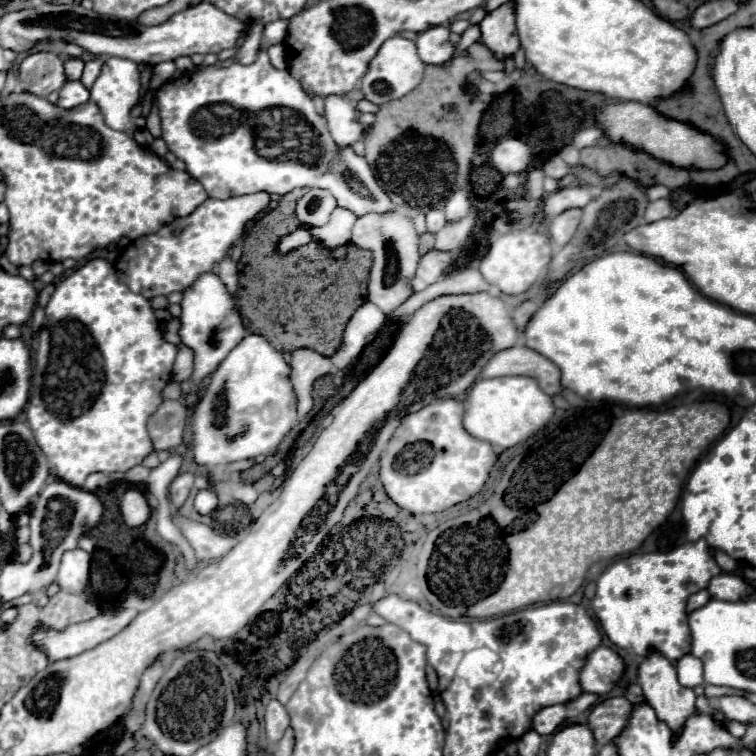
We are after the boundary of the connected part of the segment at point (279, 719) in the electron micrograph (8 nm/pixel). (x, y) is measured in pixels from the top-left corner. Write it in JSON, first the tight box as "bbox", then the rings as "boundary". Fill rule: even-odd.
{"bbox":[266,700,290,744],"boundary":[[[272,700],[266,706],[266,736],[272,744],[278,744],[278,740],[282,738],[284,730],[290,726],[290,716],[286,712],[286,708],[278,702]]]}

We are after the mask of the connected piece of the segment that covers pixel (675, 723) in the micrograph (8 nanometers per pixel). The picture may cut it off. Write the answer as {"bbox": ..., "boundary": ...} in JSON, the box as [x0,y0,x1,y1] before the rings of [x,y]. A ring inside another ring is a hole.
{"bbox":[638,652,696,742],"boundary":[[[650,652],[644,662],[640,664],[640,670],[638,670],[638,676],[640,676],[640,686],[642,686],[642,692],[644,692],[644,698],[646,702],[652,706],[652,710],[656,712],[658,720],[662,720],[672,732],[674,732],[674,740],[676,742],[676,736],[680,736],[680,732],[684,730],[684,724],[686,720],[694,714],[694,708],[696,708],[696,694],[692,692],[692,688],[686,688],[678,682],[676,678],[676,668],[672,666],[670,660],[666,660],[662,654],[658,652]]]}

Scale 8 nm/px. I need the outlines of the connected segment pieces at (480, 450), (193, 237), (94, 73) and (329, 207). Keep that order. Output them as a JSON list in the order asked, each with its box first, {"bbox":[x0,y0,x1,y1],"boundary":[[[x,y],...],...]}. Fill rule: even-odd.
[{"bbox":[380,398,496,514],"boundary":[[[454,398],[436,400],[422,410],[404,416],[380,458],[380,480],[388,496],[414,514],[442,512],[476,496],[486,484],[496,462],[492,444],[476,440],[462,426],[464,404]],[[428,442],[432,450],[404,450],[408,444]]]},{"bbox":[116,192,270,298],"boundary":[[[256,192],[256,194],[244,194],[244,196],[234,196],[234,198],[226,198],[226,200],[214,200],[208,198],[206,202],[202,202],[190,216],[186,218],[176,218],[172,224],[162,226],[156,234],[148,234],[142,236],[138,240],[134,240],[132,244],[128,244],[122,252],[122,256],[116,262],[116,272],[118,278],[132,290],[142,294],[144,298],[154,298],[154,296],[168,296],[176,290],[184,290],[188,286],[192,286],[204,272],[210,272],[212,266],[216,262],[220,262],[228,250],[232,248],[234,242],[238,242],[246,230],[246,224],[250,220],[254,220],[260,212],[264,212],[270,204],[270,194],[268,192]]]},{"bbox":[80,58,102,90],"boundary":[[[94,58],[94,60],[90,60],[90,62],[84,64],[84,72],[82,72],[82,76],[80,76],[80,82],[82,82],[88,90],[92,88],[94,80],[98,78],[100,68],[102,68],[102,58]]]},{"bbox":[296,188,336,226],"boundary":[[[312,188],[296,202],[296,218],[302,224],[324,226],[334,208],[336,208],[336,198],[328,190]]]}]

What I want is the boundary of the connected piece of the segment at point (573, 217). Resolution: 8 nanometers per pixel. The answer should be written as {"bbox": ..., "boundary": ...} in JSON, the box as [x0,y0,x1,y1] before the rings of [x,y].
{"bbox":[548,208,582,246],"boundary":[[[574,208],[574,210],[566,210],[560,216],[552,218],[550,226],[548,226],[550,240],[556,246],[564,246],[574,236],[574,232],[576,232],[576,228],[580,224],[580,216],[582,216],[582,210]]]}

